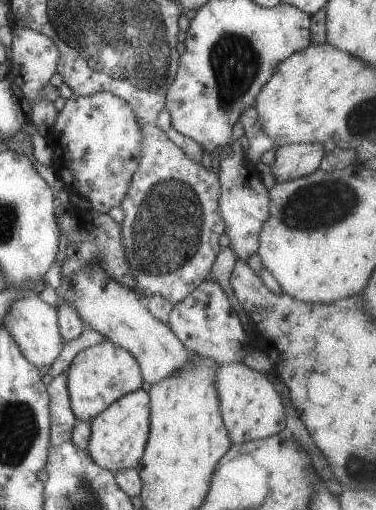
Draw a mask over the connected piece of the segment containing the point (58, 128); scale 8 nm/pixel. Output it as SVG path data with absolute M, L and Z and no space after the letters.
M99 91L90 96L80 96L73 93L70 94L70 96L66 98L64 108L56 114L54 123L52 124L52 129L50 130L49 135L45 137L45 142L51 146L53 151L53 162L51 163L51 168L54 171L54 174L56 174L56 178L59 178L60 181L67 186L68 191L88 200L91 210L100 213L107 213L110 208L120 205L122 198L124 198L124 194L126 194L126 190L128 190L128 182L130 182L130 178L132 177L134 170L136 170L136 166L138 166L138 144L140 143L140 136L140 128L138 128L138 124L134 118L132 110L130 110L130 106L128 106L124 100L117 98L110 92Z

